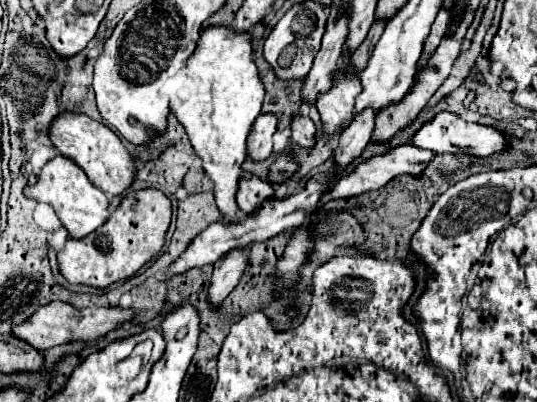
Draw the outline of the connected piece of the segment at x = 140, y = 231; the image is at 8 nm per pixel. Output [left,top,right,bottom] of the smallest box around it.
[57,189,171,289]

